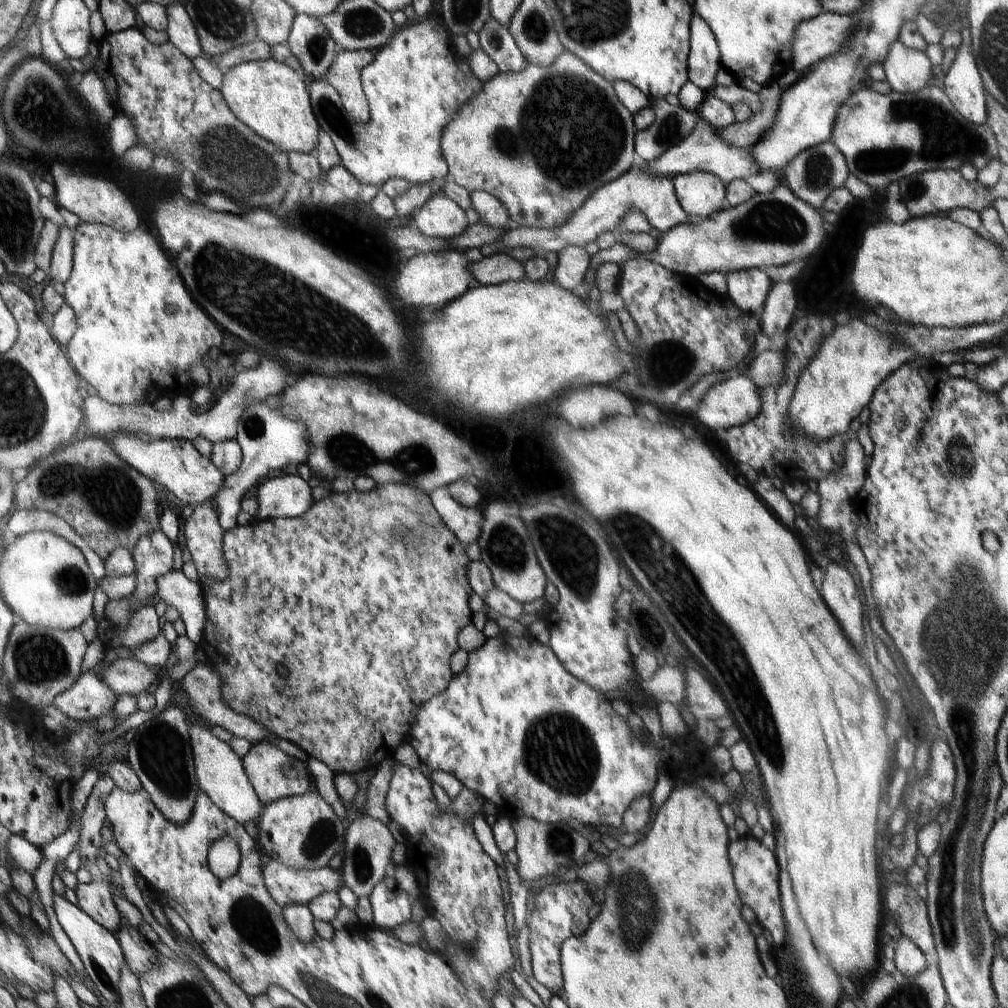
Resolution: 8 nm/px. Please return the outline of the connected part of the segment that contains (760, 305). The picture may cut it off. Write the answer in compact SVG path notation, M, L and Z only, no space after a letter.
M757 268L724 273L727 296L741 311L758 318L763 311L772 283L764 271Z

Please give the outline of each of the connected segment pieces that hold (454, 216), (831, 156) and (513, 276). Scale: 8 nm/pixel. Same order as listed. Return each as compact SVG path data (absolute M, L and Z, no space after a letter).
M434 194L412 214L411 219L422 234L446 240L460 236L472 221L472 218L445 194Z
M832 141L799 152L783 169L788 188L800 200L815 209L823 206L826 197L835 188L844 187L850 175L844 155L832 144Z
M502 252L484 257L469 266L478 285L497 285L526 278L525 264Z

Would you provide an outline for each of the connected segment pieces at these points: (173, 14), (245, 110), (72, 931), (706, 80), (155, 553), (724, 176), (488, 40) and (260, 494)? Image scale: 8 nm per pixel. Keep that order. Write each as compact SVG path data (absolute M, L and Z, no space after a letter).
M181 4L165 7L167 12L167 30L169 42L191 61L200 57L202 47L190 15Z
M272 57L245 62L223 75L219 90L234 116L285 153L314 153L321 129L312 110L309 89L288 65Z
M53 893L53 909L55 917L62 926L66 936L74 945L82 964L94 982L96 990L108 1000L108 1002L119 1002L120 995L118 992L120 973L125 965L125 958L118 944L117 938L107 928L98 924L93 918L90 918L80 907L70 903L66 897Z
M694 13L689 26L689 55L687 77L703 91L715 85L715 76L720 70L719 48L711 28L703 18Z
M160 530L142 537L131 550L135 562L136 588L126 598L132 611L150 605L157 597L157 578L173 569L173 542Z
M700 121L690 136L687 136L676 146L665 150L655 161L642 162L637 160L637 167L645 170L649 175L673 179L679 174L690 171L706 171L722 179L723 183L729 183L736 179L744 179L762 172L750 154L750 148L735 147L725 143L717 133L717 129L706 121Z
M490 17L478 32L483 51L496 63L499 72L522 71L528 64L510 31Z
M300 475L266 478L257 485L258 510L255 520L296 518L302 516L312 500L312 488Z

